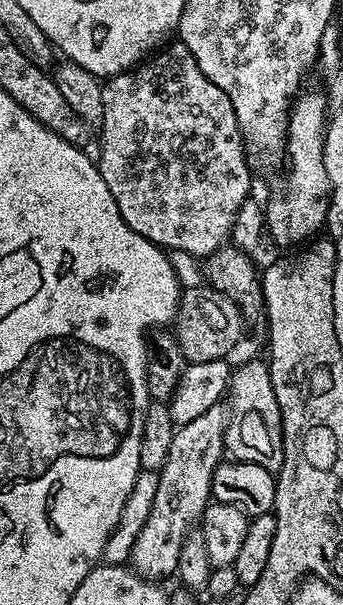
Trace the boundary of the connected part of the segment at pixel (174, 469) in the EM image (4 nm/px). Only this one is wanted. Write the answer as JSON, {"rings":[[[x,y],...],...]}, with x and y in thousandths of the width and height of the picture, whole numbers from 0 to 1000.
{"rings":[[[641,666],[609,673],[598,686],[574,686],[563,699],[539,699],[513,707],[504,732],[493,736],[493,752],[475,774],[461,777],[458,820],[446,825],[446,845],[399,888],[382,912],[379,939],[461,962],[464,954],[487,954],[522,939],[528,911],[551,886],[545,873],[577,869],[592,848],[618,826],[615,800],[627,775],[656,755],[656,717],[668,694],[668,676]]]}

